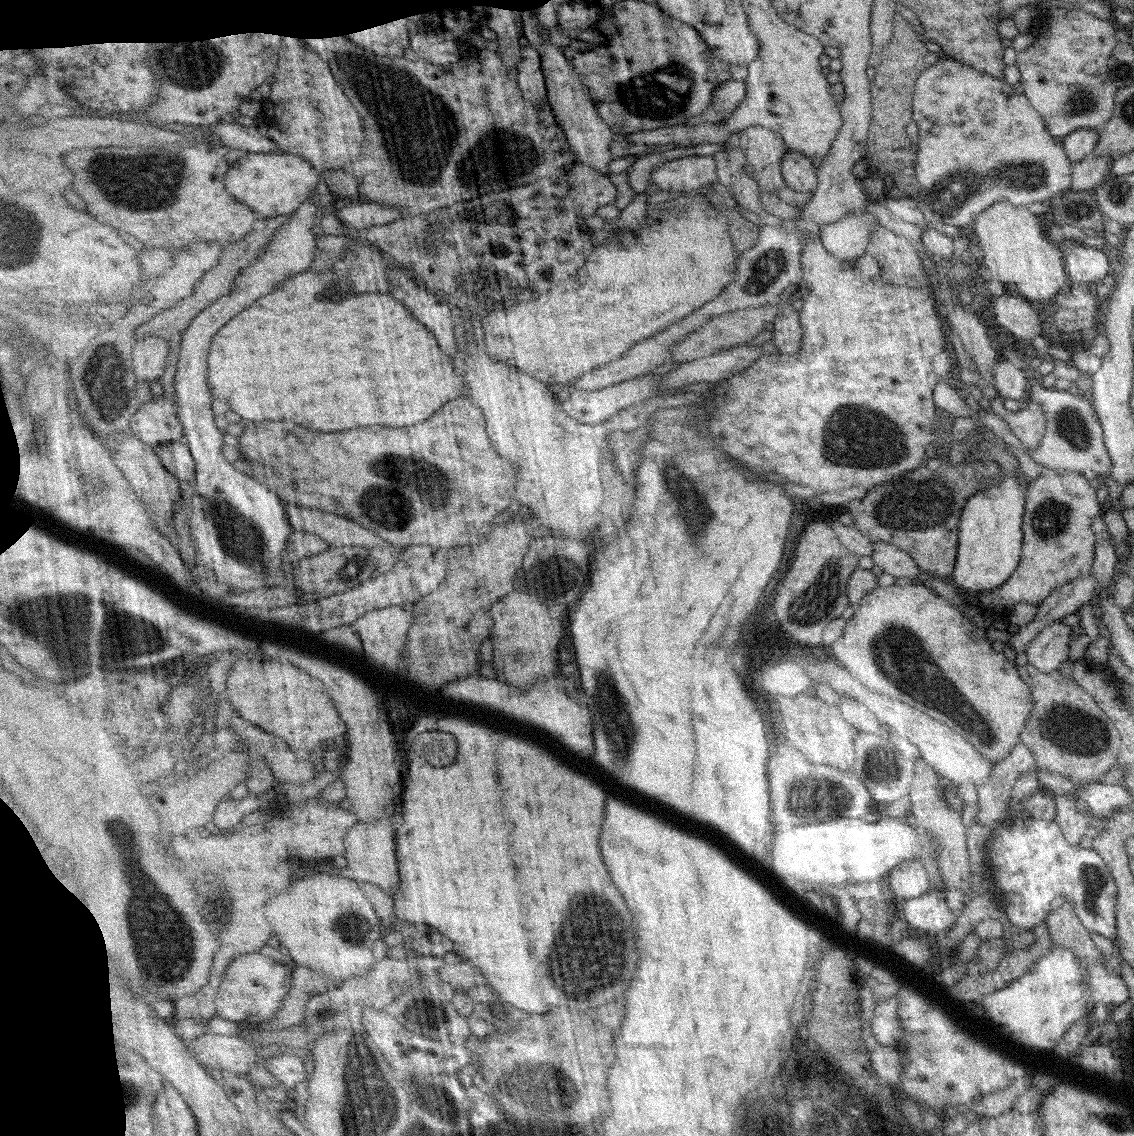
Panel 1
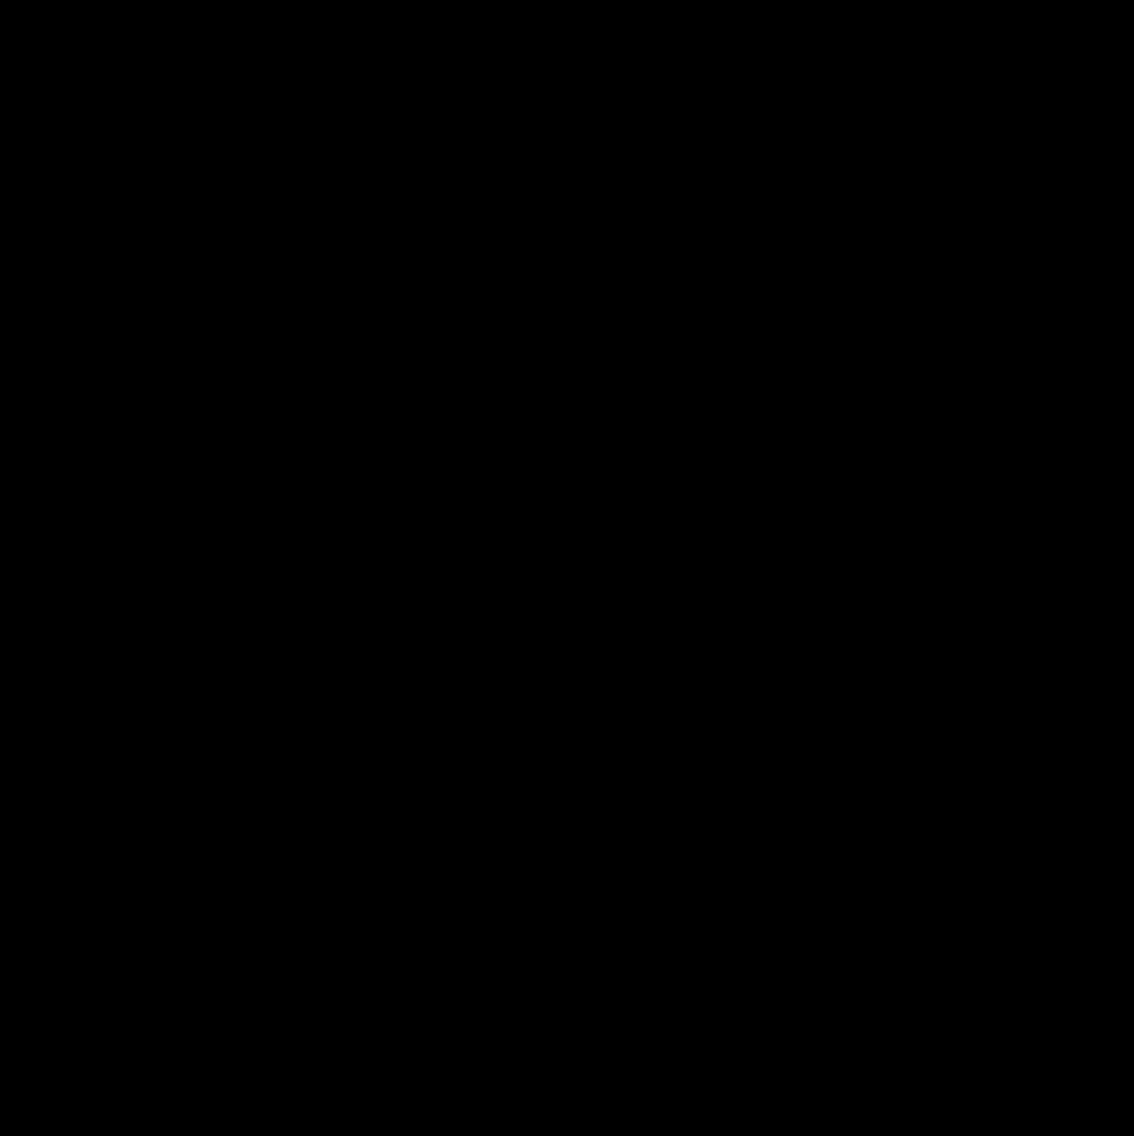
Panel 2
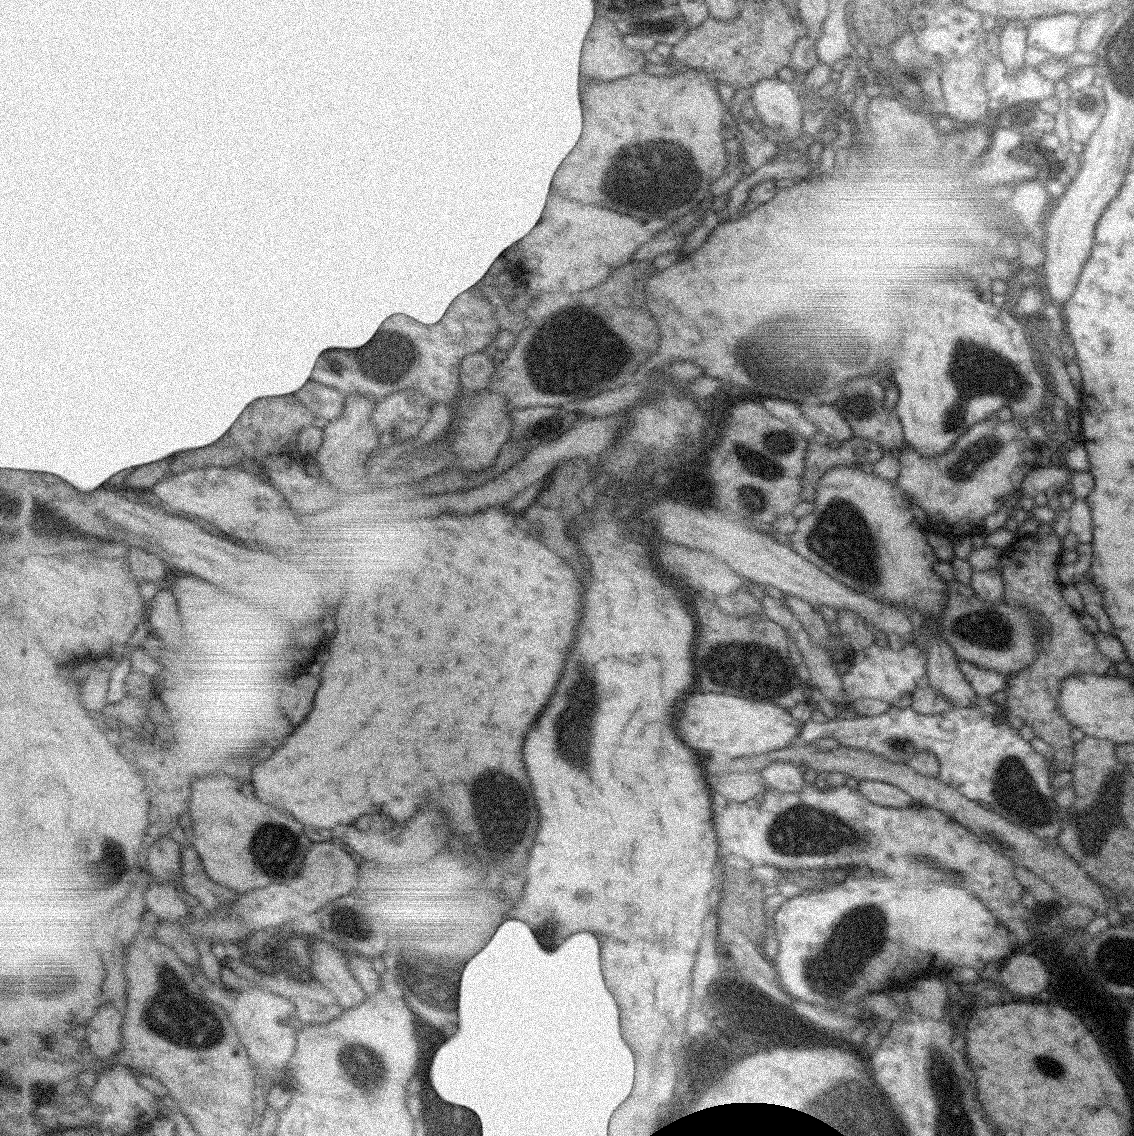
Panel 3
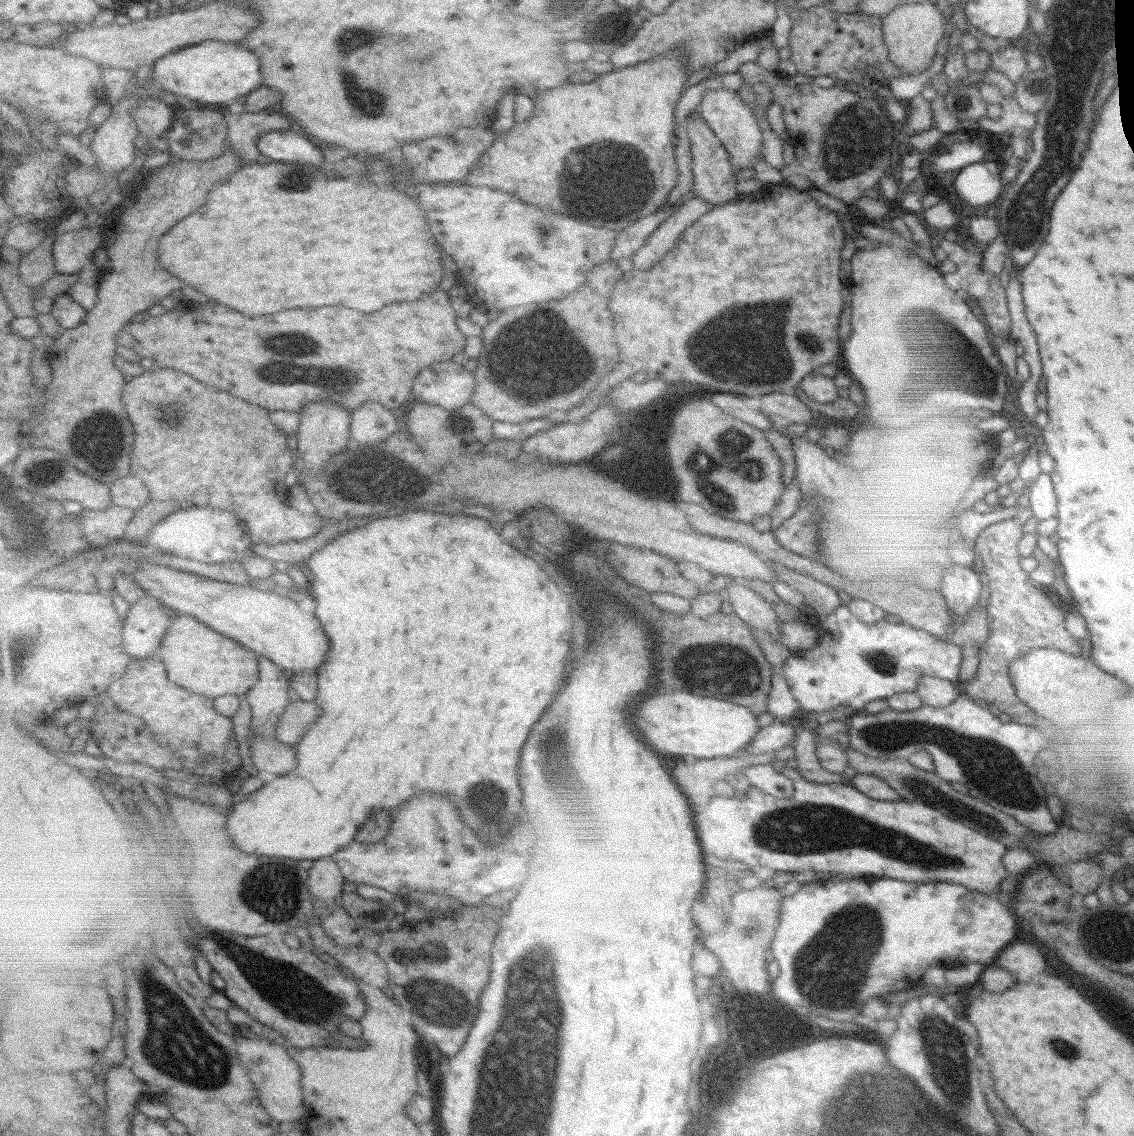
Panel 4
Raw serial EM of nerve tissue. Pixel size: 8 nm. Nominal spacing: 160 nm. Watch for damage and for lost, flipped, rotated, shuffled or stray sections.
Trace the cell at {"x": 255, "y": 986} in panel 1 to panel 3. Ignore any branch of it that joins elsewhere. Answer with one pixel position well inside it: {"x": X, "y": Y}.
{"x": 164, "y": 858}

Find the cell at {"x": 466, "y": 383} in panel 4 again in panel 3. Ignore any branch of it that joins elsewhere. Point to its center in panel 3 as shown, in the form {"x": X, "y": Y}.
{"x": 477, "y": 372}

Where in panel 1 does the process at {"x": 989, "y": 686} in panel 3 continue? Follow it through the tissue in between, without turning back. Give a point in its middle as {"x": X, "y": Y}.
{"x": 1101, "y": 800}

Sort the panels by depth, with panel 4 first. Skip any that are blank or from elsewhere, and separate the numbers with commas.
4, 3, 1

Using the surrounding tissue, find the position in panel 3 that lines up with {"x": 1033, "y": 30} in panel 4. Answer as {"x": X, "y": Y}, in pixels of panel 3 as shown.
{"x": 1092, "y": 50}

